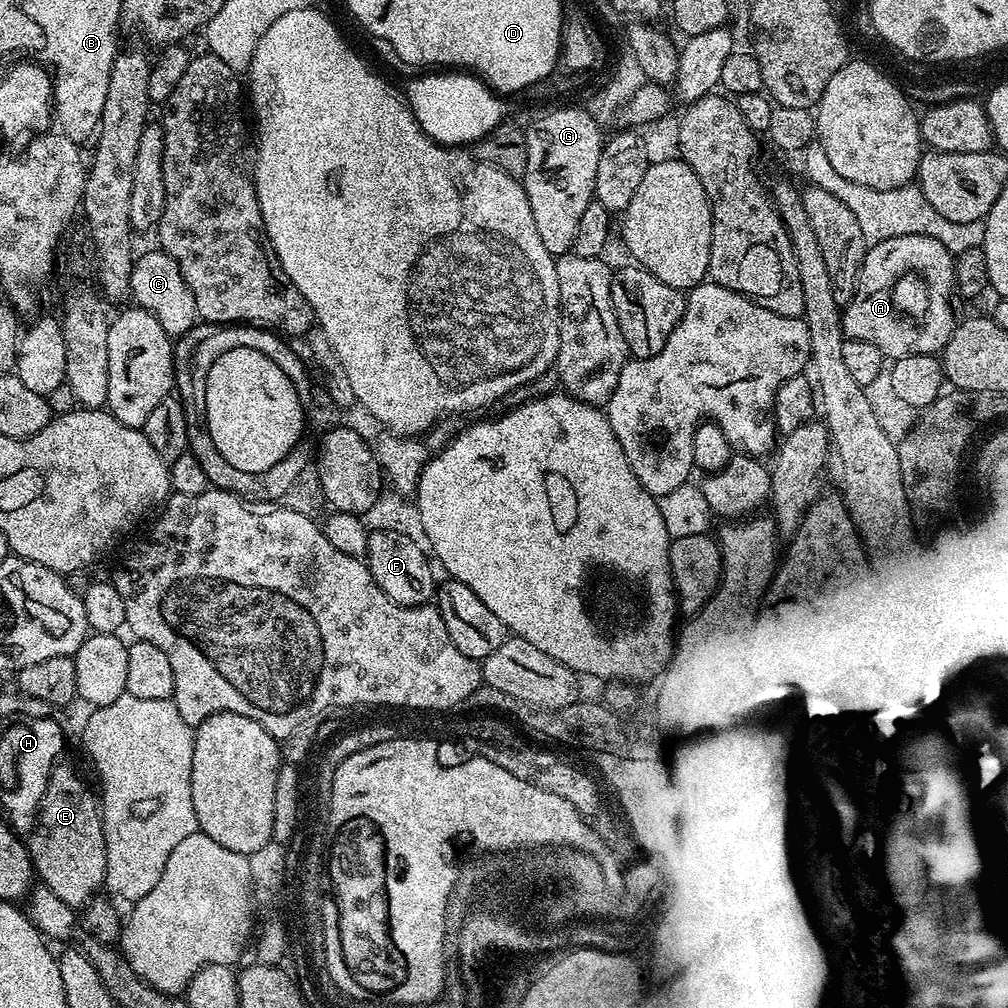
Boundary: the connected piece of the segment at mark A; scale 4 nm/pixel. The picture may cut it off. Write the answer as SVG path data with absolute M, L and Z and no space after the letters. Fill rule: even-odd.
M899 236L877 240L869 247L860 268L860 277L852 301L843 305L840 325L850 340L871 340L884 357L900 360L910 354L943 353L958 316L952 313L952 296L956 292L956 256L933 236ZM908 280L916 280L917 288L908 289ZM908 316L916 324L908 324Z

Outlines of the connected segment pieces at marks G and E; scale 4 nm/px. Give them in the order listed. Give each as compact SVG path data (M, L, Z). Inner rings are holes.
M562 112L546 120L537 115L532 125L527 125L526 174L522 178L524 193L538 226L542 246L554 257L567 256L572 251L574 234L586 206L594 199L598 158L604 148L605 137L599 124L593 124L580 112Z
M64 763L52 769L36 827L28 833L26 843L39 883L54 890L62 902L80 910L104 888L106 838L97 793L93 789L91 792L87 782Z

